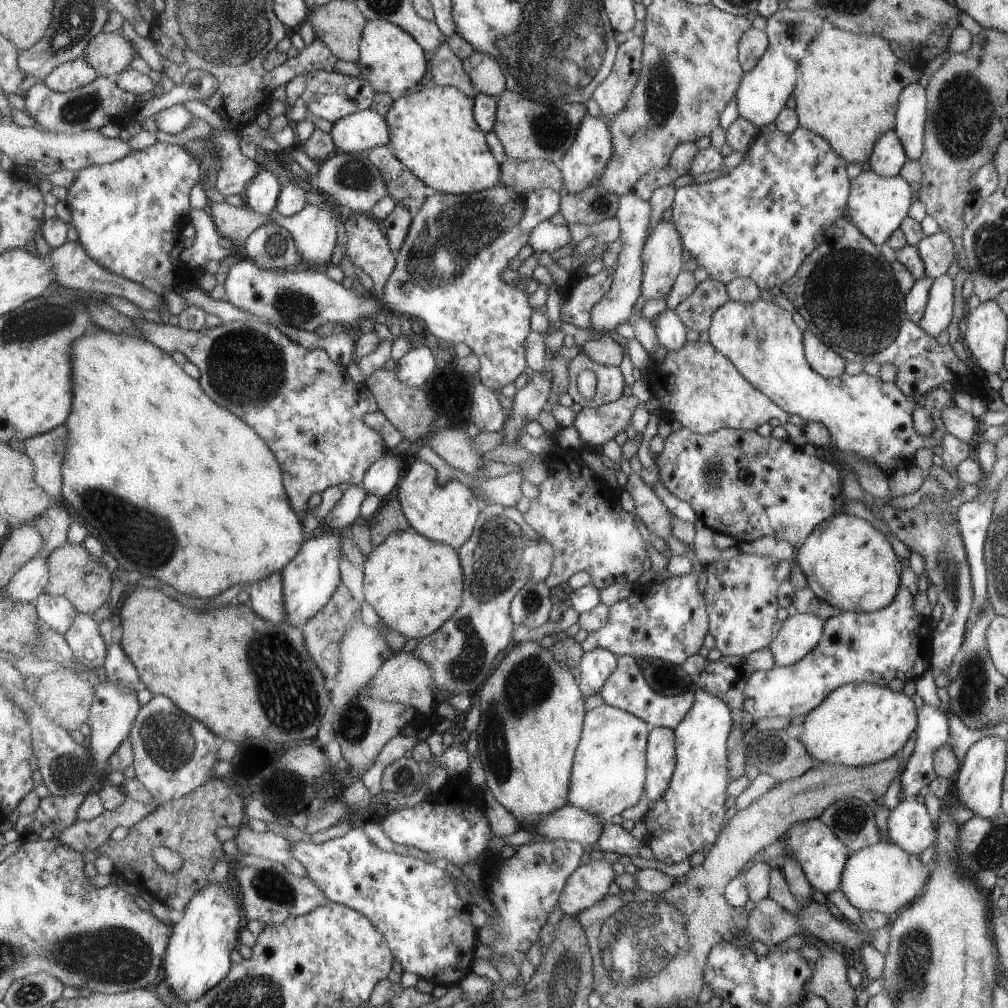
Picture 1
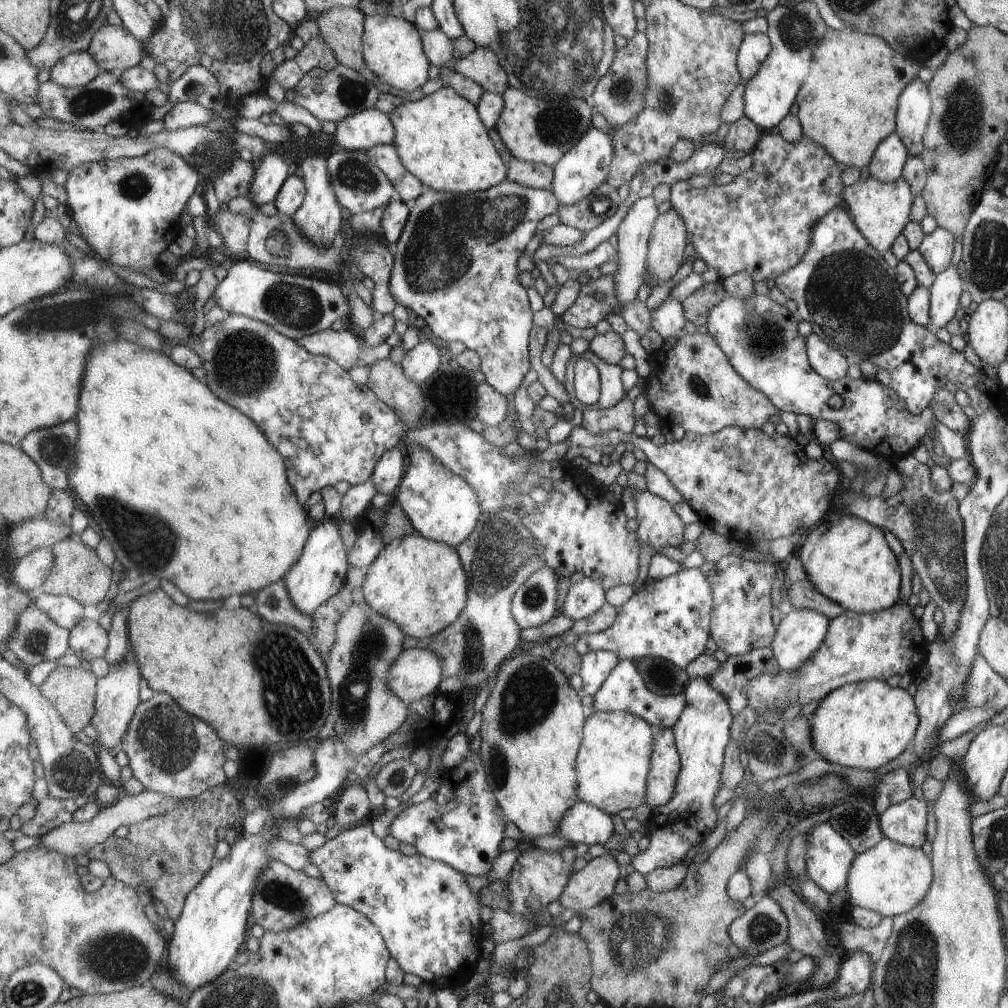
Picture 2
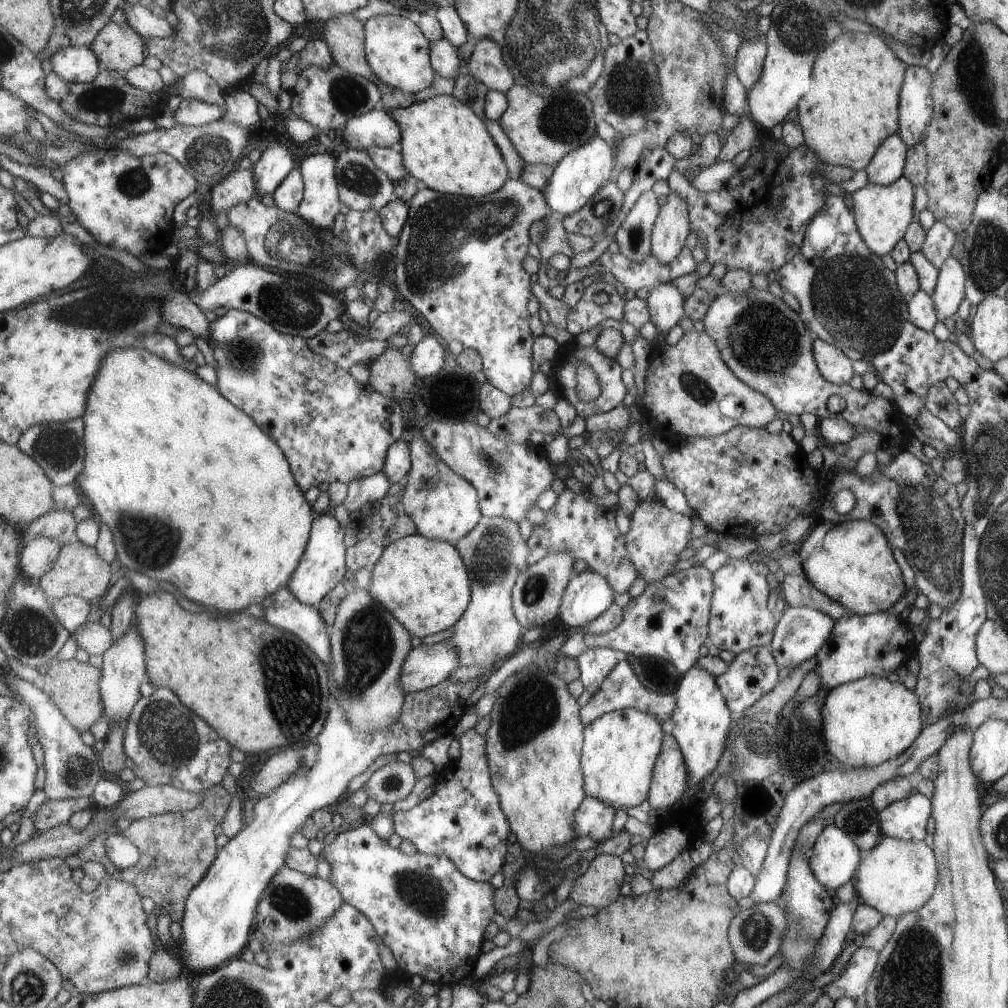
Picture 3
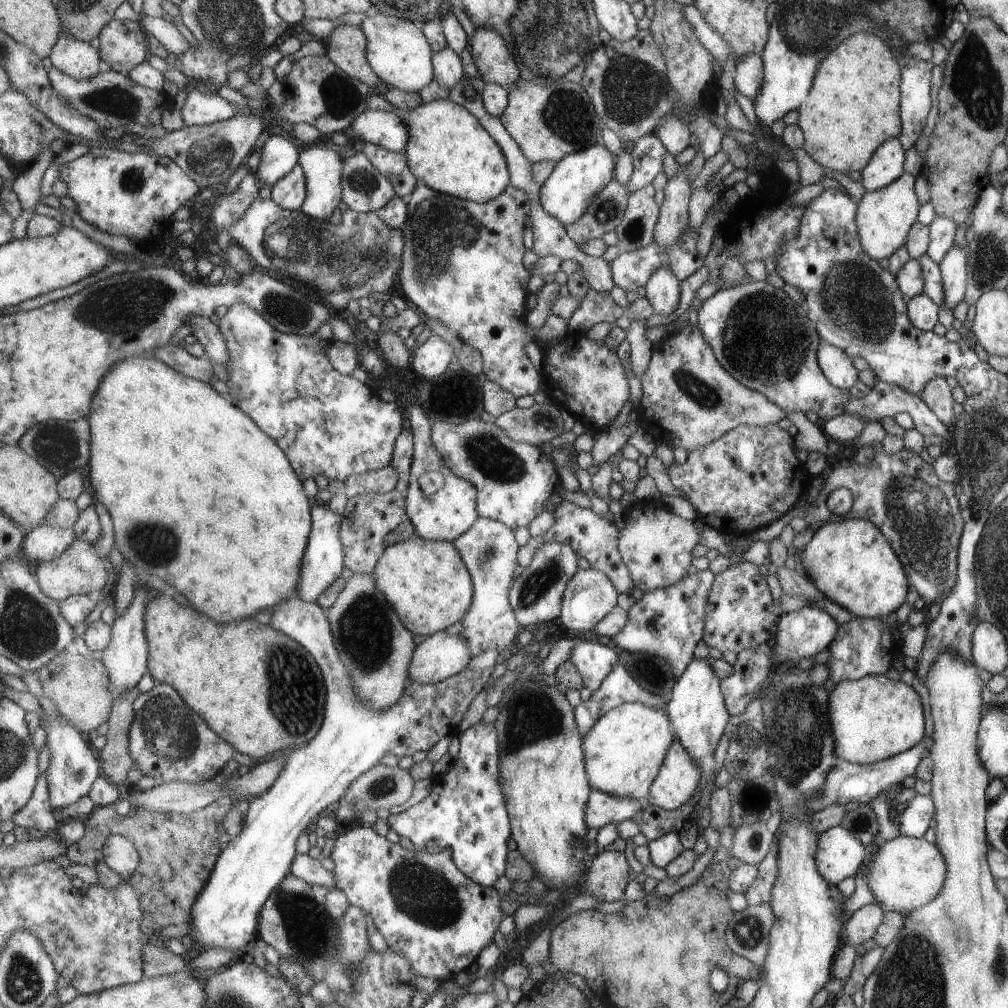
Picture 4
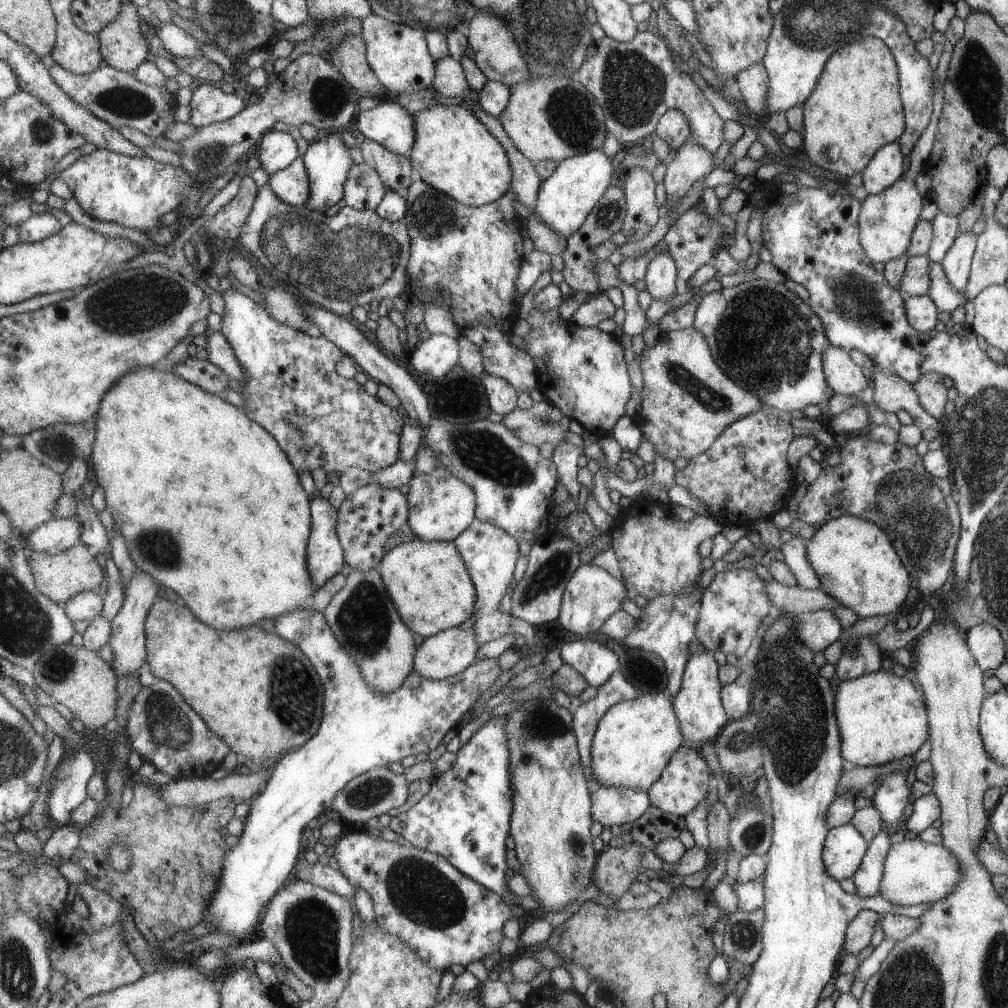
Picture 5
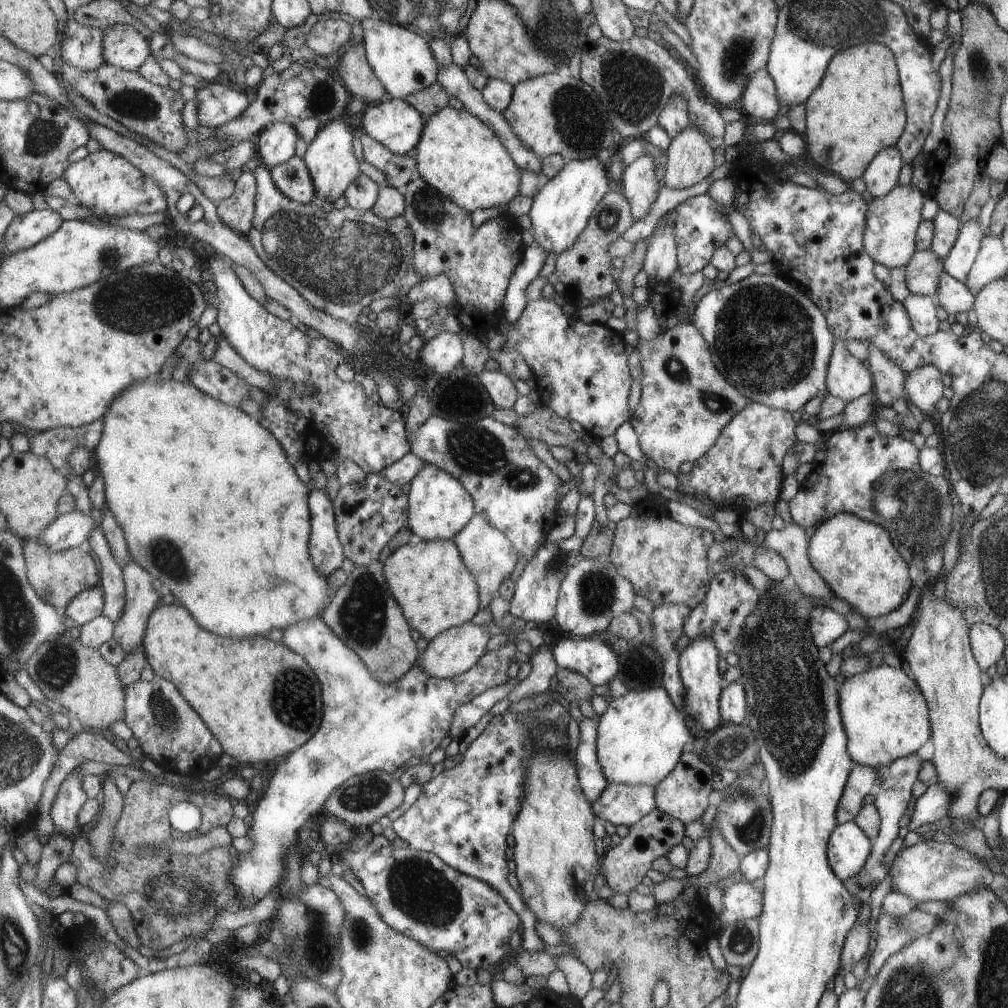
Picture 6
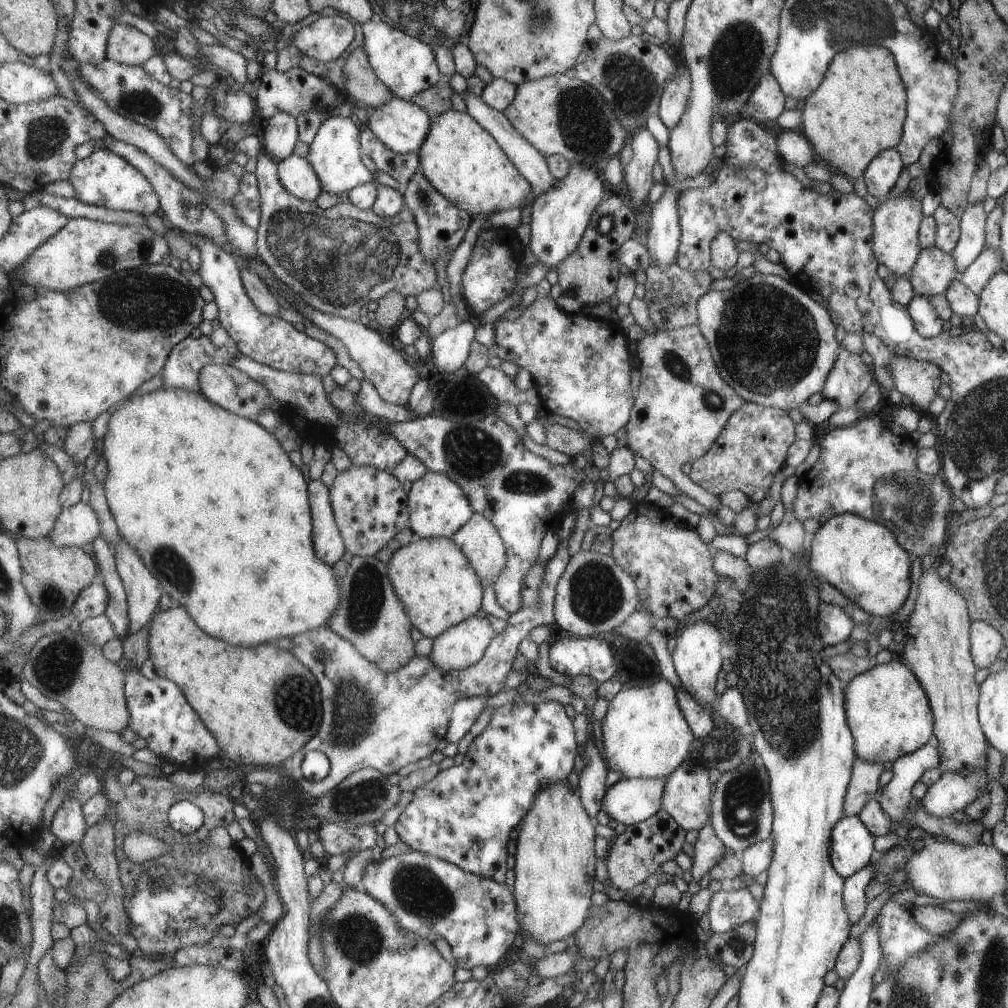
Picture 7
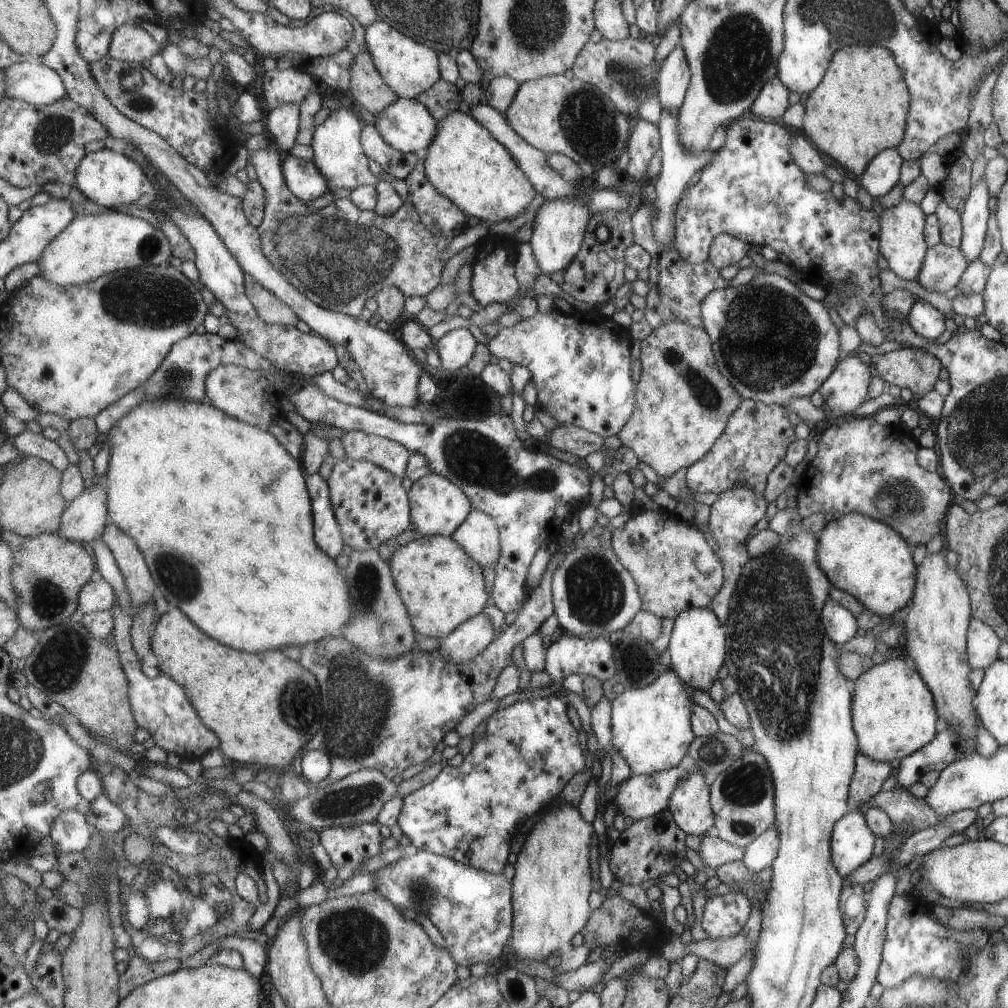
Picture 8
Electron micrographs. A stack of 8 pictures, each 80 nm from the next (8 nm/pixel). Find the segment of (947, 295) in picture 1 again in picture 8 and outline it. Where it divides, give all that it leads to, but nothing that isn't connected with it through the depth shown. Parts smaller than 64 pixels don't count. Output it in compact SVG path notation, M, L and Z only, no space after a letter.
M981 176L976 184L973 184L972 192L968 193L968 199L964 203L964 211L960 213L962 238L959 248L968 258L968 262L977 259L977 254L983 247L986 223L991 212L987 208L989 202L989 188L985 176Z

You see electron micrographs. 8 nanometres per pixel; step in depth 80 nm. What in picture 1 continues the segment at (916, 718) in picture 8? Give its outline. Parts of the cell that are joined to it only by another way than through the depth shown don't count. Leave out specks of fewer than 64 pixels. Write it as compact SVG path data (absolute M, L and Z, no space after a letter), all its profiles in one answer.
M867 682L846 683L829 692L829 695L805 716L802 725L803 732L797 739L802 746L805 746L805 751L813 756L813 760L849 768L869 766L887 760L889 756L895 756L897 750L907 740L907 734L911 730L916 730L915 706L911 698L907 698L903 692L893 692L887 686L877 686Z

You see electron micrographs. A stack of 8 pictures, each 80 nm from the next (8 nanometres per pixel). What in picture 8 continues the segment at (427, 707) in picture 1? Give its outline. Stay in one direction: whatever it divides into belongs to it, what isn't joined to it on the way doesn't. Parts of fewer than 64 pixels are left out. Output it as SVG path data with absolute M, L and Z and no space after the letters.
M480 613L441 639L439 649L445 658L461 664L477 658L498 636L491 618Z

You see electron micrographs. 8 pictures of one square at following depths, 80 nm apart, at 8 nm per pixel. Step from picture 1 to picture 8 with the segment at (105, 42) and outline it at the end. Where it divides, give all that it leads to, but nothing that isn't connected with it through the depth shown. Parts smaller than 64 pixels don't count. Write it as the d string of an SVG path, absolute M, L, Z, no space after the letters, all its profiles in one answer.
M125 24L115 32L108 56L121 60L124 64L142 67L162 48L145 28Z

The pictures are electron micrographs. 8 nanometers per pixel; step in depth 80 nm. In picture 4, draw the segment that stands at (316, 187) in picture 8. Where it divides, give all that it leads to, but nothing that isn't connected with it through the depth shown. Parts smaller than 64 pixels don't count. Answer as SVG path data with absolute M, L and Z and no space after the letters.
M298 164L284 179L271 188L271 198L283 208L299 211L306 199L307 181L304 168Z

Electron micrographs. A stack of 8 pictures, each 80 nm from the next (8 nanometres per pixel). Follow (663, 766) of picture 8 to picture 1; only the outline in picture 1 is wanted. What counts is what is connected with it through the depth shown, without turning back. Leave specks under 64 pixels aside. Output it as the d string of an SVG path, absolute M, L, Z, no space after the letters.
M601 704L587 710L584 731L573 760L569 803L585 812L591 812L601 822L610 824L609 818L635 806L644 793L644 776L647 774L645 756L652 727L638 717L619 708Z

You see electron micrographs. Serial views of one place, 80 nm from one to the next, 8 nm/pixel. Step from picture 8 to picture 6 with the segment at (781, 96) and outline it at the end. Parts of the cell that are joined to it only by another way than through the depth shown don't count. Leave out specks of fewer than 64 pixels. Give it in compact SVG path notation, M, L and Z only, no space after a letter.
M765 67L749 76L751 79L740 96L741 108L753 123L772 122L780 106L772 77Z

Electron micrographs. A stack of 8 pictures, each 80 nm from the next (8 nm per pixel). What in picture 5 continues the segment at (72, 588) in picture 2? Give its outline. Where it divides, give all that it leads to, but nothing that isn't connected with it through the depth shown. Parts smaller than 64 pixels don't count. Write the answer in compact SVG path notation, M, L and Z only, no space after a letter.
M83 540L53 556L37 551L29 552L29 560L39 590L63 606L76 594L97 590L97 586L101 586L105 580L105 572L97 562L94 549Z

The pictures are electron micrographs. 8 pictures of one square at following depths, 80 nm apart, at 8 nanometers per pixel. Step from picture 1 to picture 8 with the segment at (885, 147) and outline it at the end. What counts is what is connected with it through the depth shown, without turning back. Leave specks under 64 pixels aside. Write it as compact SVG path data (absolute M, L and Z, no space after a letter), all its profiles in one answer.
M895 147L877 152L876 157L868 164L859 178L862 190L865 190L873 200L884 196L898 182L901 163L901 156Z

